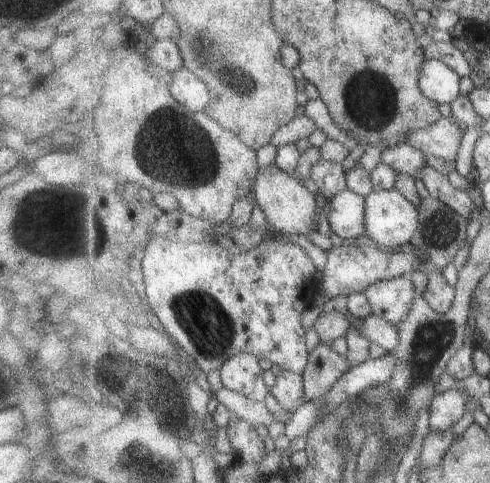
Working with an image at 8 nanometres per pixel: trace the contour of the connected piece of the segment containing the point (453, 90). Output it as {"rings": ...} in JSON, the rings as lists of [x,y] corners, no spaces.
{"rings":[[[435,59],[422,64],[419,86],[427,98],[436,103],[449,105],[457,98],[461,77],[450,66]]]}

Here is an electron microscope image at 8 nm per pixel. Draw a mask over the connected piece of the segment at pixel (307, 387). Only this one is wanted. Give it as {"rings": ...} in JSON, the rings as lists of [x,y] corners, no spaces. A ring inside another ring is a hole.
{"rings":[[[327,343],[315,346],[302,374],[305,402],[327,395],[351,367],[348,356],[333,351]]]}

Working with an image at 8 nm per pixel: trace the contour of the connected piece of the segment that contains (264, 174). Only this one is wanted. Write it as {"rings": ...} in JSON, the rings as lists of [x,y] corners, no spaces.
{"rings":[[[274,162],[258,170],[254,180],[254,198],[266,218],[267,225],[274,226],[275,230],[285,236],[306,235],[316,230],[315,220],[320,214],[321,200],[313,192],[309,192],[299,179],[281,170]]]}

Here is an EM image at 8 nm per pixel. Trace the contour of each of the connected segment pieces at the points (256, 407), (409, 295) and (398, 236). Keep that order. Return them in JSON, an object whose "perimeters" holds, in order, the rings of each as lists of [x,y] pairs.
{"perimeters":[[[[222,386],[215,394],[218,402],[224,404],[235,418],[250,422],[255,427],[259,424],[268,426],[270,422],[278,420],[269,414],[263,401],[254,401],[225,386]]],[[[401,275],[389,280],[376,282],[363,292],[371,313],[398,324],[410,313],[418,296],[411,275]]],[[[396,188],[374,190],[366,198],[366,234],[379,247],[411,243],[418,228],[418,207]]]]}

